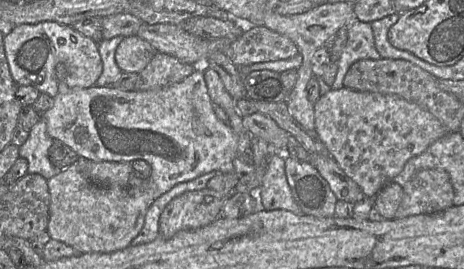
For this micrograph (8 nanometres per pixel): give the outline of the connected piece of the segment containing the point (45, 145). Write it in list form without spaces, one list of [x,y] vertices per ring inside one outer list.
[[[43,117],[29,129],[29,136],[24,144],[19,146],[19,156],[28,161],[27,173],[36,173],[47,181],[60,170],[48,157],[48,151],[54,139],[47,133],[47,124]]]

